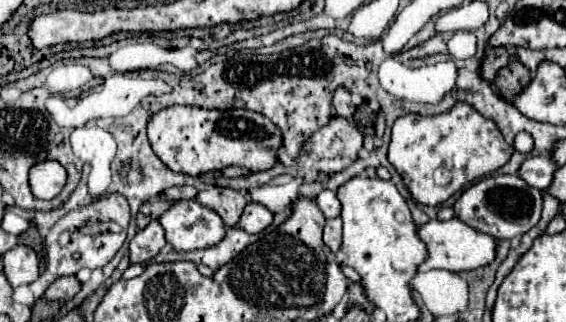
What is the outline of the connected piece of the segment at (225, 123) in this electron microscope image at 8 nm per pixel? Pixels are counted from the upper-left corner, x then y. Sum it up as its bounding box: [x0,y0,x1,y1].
[148,105,282,177]

